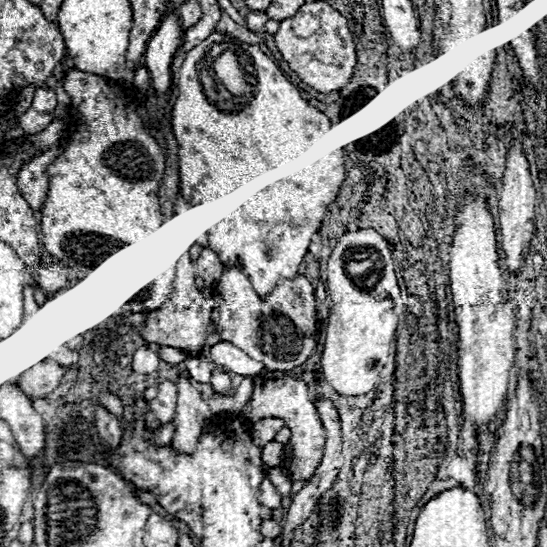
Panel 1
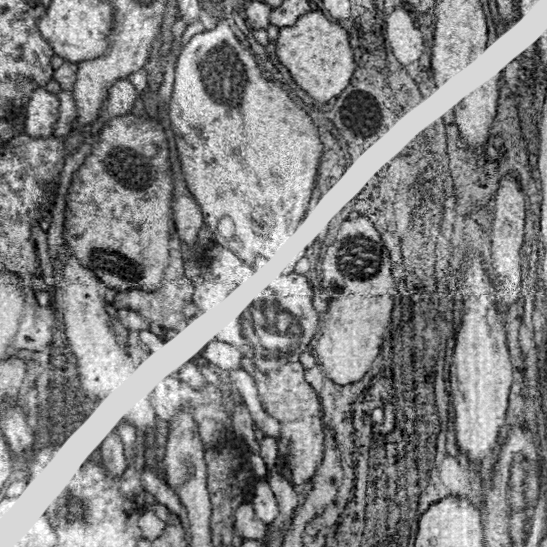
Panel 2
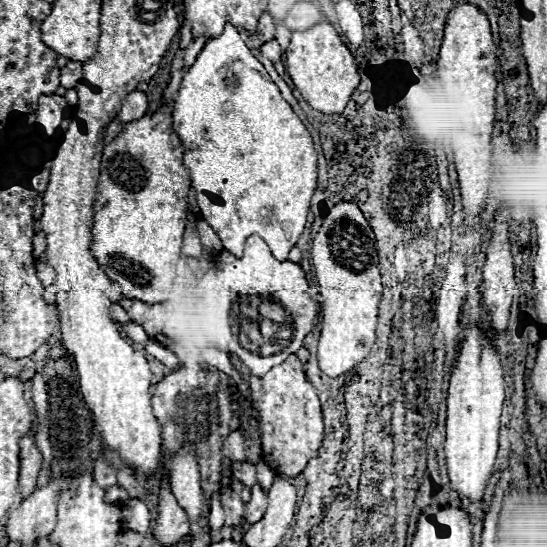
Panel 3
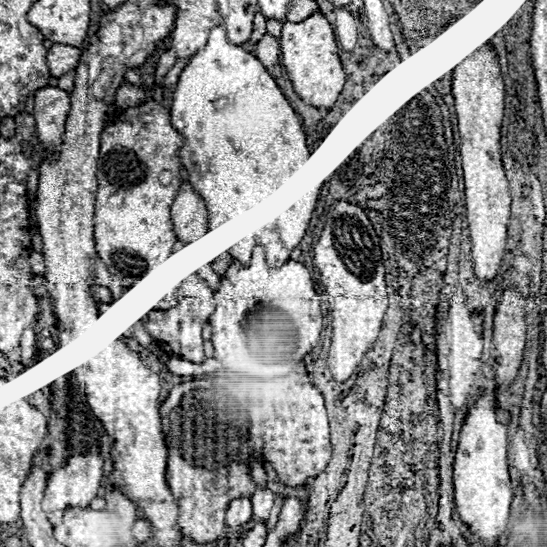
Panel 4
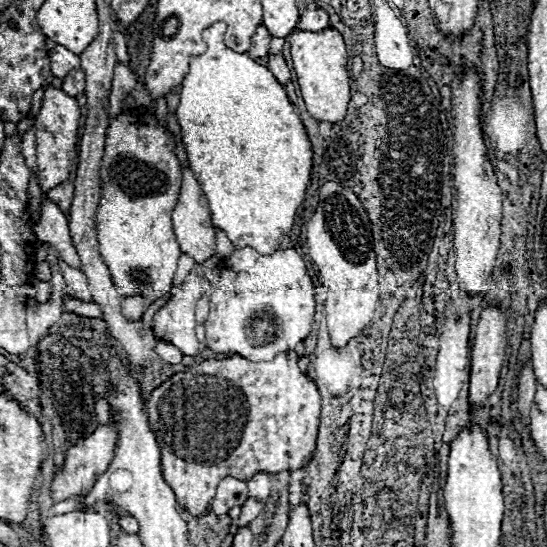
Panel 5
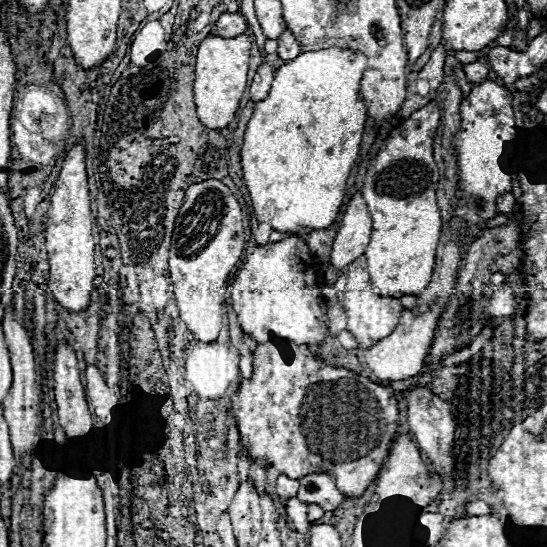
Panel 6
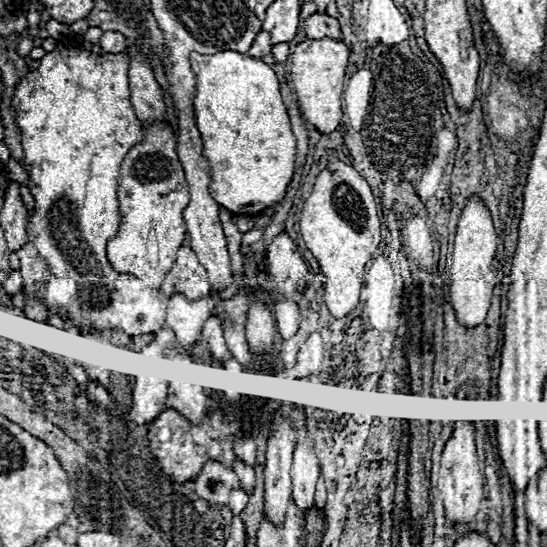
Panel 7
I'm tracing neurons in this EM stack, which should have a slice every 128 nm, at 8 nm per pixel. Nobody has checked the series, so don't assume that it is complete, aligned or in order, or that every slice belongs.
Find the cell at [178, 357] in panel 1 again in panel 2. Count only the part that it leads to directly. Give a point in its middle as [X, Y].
[132, 320]

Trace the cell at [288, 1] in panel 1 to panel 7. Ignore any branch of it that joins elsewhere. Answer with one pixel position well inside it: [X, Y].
[318, 26]

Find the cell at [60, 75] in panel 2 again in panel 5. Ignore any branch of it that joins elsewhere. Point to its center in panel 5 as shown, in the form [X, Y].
[63, 61]

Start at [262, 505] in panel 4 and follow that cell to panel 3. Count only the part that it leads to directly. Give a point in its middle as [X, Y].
[245, 472]

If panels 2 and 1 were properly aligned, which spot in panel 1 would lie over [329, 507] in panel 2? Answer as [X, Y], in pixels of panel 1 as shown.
[324, 504]

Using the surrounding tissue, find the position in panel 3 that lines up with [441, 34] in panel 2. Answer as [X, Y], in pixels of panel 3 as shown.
[449, 42]

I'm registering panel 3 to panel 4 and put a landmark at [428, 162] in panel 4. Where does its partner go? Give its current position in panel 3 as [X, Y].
[419, 150]

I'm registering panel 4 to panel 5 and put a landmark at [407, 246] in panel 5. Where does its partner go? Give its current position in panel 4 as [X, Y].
[416, 257]

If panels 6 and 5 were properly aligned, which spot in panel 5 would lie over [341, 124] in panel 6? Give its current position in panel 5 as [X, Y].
[205, 124]

